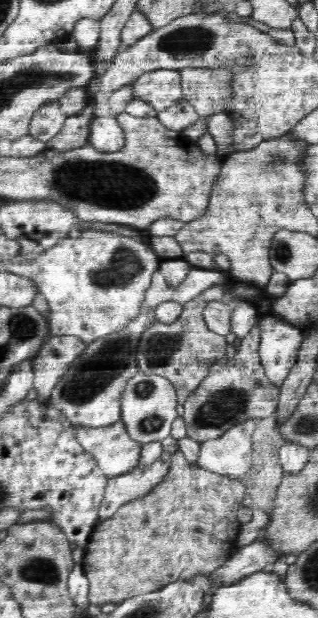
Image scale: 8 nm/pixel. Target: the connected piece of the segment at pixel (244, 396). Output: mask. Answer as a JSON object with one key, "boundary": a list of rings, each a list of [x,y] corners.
{"boundary":[[[257,326],[242,337],[239,350],[233,358],[219,358],[209,370],[209,375],[184,402],[185,414],[182,415],[186,436],[198,443],[219,438],[233,426],[246,421],[263,419],[276,413],[280,399],[280,385],[266,378],[260,355],[258,354],[261,331]]]}

